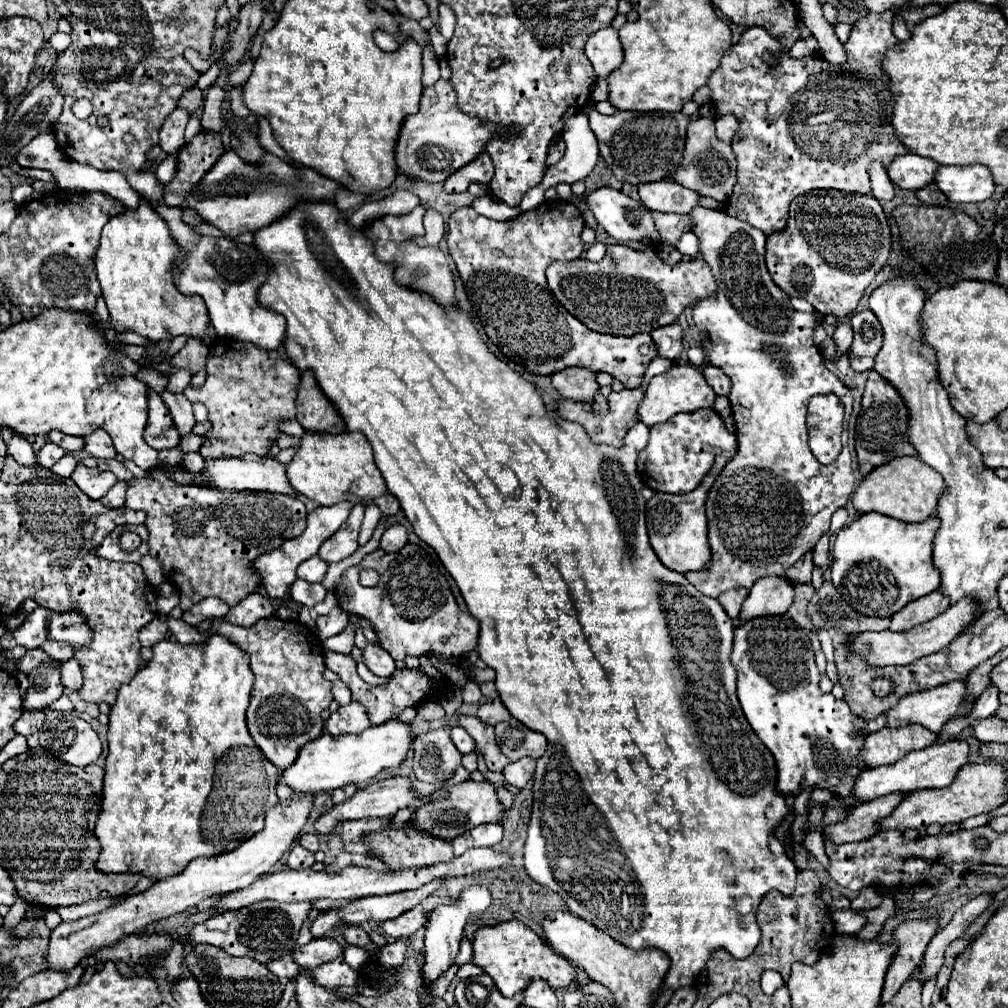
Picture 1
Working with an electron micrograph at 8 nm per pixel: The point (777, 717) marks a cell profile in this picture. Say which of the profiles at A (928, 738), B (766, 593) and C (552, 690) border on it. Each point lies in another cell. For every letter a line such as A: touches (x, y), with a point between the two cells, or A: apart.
A: touches (859, 751)
B: touches (763, 615)
C: touches (747, 719)

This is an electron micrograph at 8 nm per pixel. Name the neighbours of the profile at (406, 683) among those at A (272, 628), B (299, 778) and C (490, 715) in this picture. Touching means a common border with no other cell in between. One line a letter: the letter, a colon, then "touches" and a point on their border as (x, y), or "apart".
A: touches (323, 659)
B: touches (385, 721)
C: apart

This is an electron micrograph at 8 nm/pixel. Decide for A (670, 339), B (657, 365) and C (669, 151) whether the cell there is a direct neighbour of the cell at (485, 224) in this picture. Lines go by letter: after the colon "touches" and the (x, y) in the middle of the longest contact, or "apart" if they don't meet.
A: touches (654, 343)
B: touches (646, 370)
C: apart

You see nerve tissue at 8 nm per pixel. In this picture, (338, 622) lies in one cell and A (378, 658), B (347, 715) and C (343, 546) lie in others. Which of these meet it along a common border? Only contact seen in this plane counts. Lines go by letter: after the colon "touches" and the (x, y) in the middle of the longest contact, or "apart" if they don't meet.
A: apart
B: apart
C: apart

